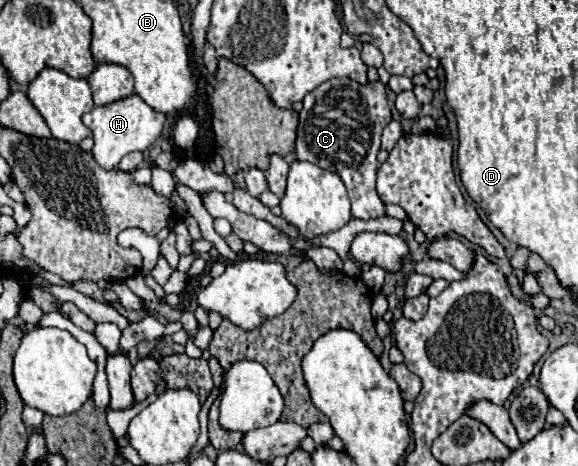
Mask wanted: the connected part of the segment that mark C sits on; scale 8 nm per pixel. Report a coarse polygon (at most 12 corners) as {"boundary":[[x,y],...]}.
{"boundary":[[330,78],[308,92],[298,160],[342,178],[354,218],[384,216],[382,82]]}

